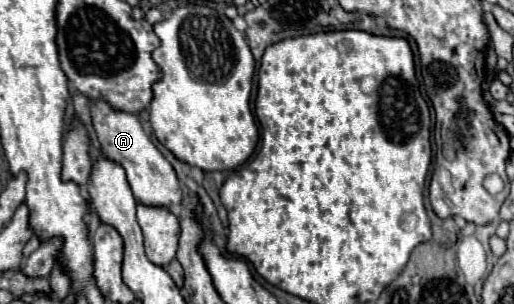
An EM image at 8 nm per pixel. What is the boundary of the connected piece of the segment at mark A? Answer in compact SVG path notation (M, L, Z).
M92 102L92 124L98 134L102 152L108 160L120 164L132 188L136 202L144 206L176 206L182 202L182 190L172 164L160 154L144 132L140 120L128 112L114 112L106 102Z

